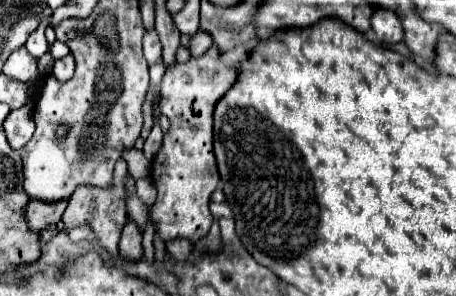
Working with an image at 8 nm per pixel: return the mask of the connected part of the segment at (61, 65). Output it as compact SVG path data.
M72 54L56 60L54 68L52 68L52 74L56 74L56 78L60 78L60 80L70 78L74 74L74 58L72 58Z

